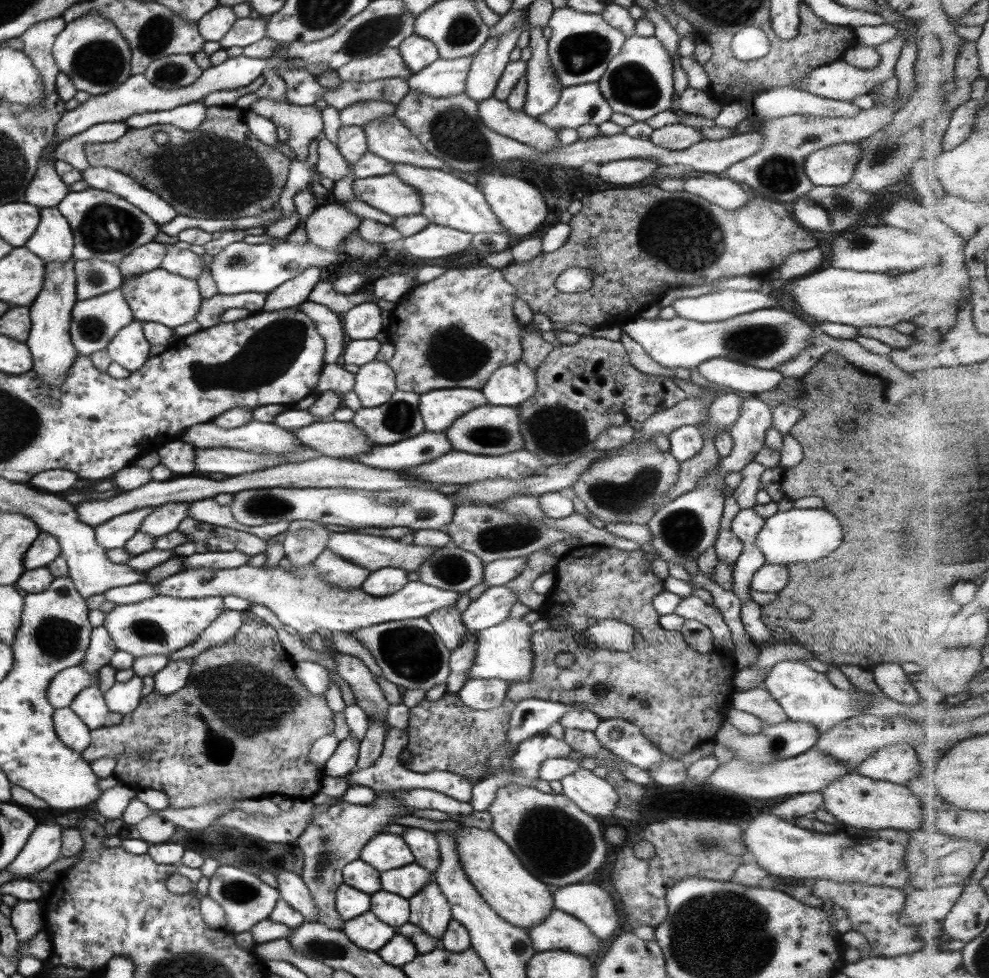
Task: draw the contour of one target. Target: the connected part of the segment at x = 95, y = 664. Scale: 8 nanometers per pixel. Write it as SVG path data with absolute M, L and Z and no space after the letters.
M104 625L94 627L91 632L90 646L80 665L94 675L104 665L108 665L112 655L117 651L114 640Z

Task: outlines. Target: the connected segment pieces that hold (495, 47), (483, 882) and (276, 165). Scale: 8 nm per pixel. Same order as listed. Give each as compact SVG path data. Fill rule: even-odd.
M520 19L512 31L500 33L498 37L490 37L474 54L468 78L466 79L466 96L477 103L494 96L498 81L510 62L510 52L516 48L518 36L524 29L532 26L526 19Z
M466 827L458 830L453 836L456 840L456 854L460 858L460 864L472 882L480 896L496 911L500 917L514 926L530 930L534 925L538 925L554 911L554 898L552 892L546 890L546 884L540 882L538 878L532 876L520 859L512 852L512 849L502 841L491 830L480 830L478 828Z
M209 106L206 119L196 130L184 131L174 125L152 125L143 129L126 128L122 137L112 142L86 142L83 147L85 163L90 167L110 167L131 176L168 202L177 215L213 220L237 220L257 216L275 208L284 191L291 160L282 151L264 144L241 120L246 110L238 107ZM156 132L166 132L170 139L166 145L154 141Z

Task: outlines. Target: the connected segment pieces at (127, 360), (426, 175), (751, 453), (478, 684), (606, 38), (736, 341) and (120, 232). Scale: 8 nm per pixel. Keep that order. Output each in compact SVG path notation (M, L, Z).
M134 319L128 326L118 330L118 334L110 342L107 354L113 362L132 373L151 358L150 348L151 345L144 337L142 322Z
M394 163L394 172L402 182L406 182L408 186L416 188L418 194L420 194L421 200L421 214L428 218L431 224L439 226L446 226L453 230L460 230L460 232L469 233L472 235L480 233L506 233L510 236L507 231L503 230L503 227L499 224L499 221L495 218L492 213L490 206L486 203L484 193L478 189L476 185L472 185L461 178L452 175L447 171L440 169L427 169L424 167L418 167L410 165L408 163Z
M758 396L744 398L740 404L740 418L729 428L734 447L728 456L720 460L718 478L722 480L730 472L741 470L764 447L766 430L772 426L771 408Z
M468 679L457 695L462 707L477 711L500 708L504 703L509 684L500 679Z
M568 7L554 9L548 26L553 30L548 40L548 56L563 87L597 83L606 72L608 63L629 39L622 30L612 28L602 15L576 12Z
M780 307L753 310L722 322L696 322L678 316L673 319L662 319L658 316L654 320L639 317L634 322L629 322L624 326L626 334L642 345L654 362L660 366L666 366L666 368L685 369L696 368L704 362L711 361L712 358L719 357L764 370L776 369L776 366L792 361L792 358L811 346L809 340L815 329L816 325L812 327L803 320L803 317L796 316L785 309L780 309Z
M92 187L80 192L69 192L57 210L71 227L75 245L72 258L75 261L100 259L118 264L136 248L153 242L159 233L159 226L127 200Z

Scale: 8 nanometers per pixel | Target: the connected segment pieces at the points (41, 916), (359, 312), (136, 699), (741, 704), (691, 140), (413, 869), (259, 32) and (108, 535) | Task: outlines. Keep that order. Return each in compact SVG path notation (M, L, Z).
M23 901L12 907L10 916L12 927L20 943L28 943L36 933L46 927L44 906L37 901Z
M372 300L354 306L341 316L344 333L352 340L376 339L384 331L380 310Z
M135 674L127 682L116 682L106 692L104 699L110 713L114 712L127 716L140 705L143 698L142 692L143 678Z
M759 686L744 692L735 692L731 697L732 710L752 714L766 726L787 722L786 712L772 696Z
M672 123L656 130L649 136L652 143L670 150L686 150L689 146L702 142L704 135L697 128L682 123Z
M416 862L380 873L382 890L400 895L408 900L416 894L416 891L422 890L432 880L433 875Z
M250 17L236 19L222 39L220 46L222 49L234 48L234 46L245 46L254 44L266 36L266 22L264 17L252 20Z
M148 506L140 510L133 510L126 514L111 518L108 522L96 526L94 532L96 542L105 550L125 547L126 541L136 534L142 521L155 507Z

